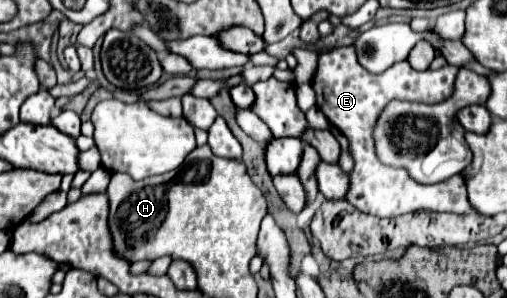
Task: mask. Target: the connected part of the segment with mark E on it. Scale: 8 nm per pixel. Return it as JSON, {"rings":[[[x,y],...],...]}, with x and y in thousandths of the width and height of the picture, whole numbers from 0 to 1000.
{"rings":[[[692,151],[665,158],[649,178],[629,185],[629,225],[617,258],[625,359],[688,473],[688,513],[700,554],[696,554],[696,574],[688,581],[688,641],[680,668],[692,688],[700,688],[708,708],[744,721],[744,728],[787,728],[795,715],[815,715],[830,701],[897,708],[897,715],[929,708],[929,688],[921,688],[921,641],[909,587],[897,587],[858,621],[834,621],[834,614],[811,607],[799,567],[771,567],[763,554],[748,554],[740,527],[740,493],[732,473],[732,426],[740,426],[740,393],[748,393],[748,366],[755,366],[755,352],[763,352],[771,332],[834,339],[834,346],[874,339],[893,312],[901,238],[905,232],[893,218],[874,218],[862,238],[850,238],[850,232],[819,238],[803,205],[791,205],[771,218],[763,238],[748,252],[732,252],[708,218]]]}

